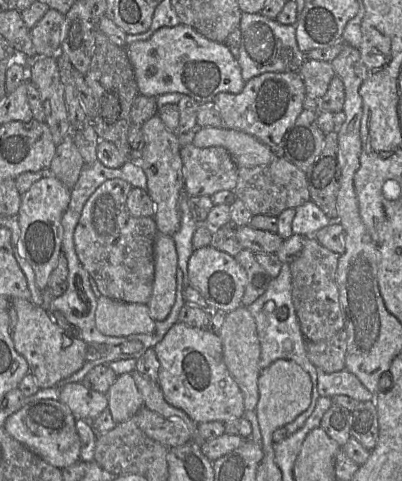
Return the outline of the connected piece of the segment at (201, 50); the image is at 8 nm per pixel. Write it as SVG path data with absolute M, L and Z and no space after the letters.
M183 23L161 27L148 40L129 43L125 47L133 65L140 95L158 97L181 93L198 103L211 103L221 93L240 93L246 81L238 60L225 43L212 41Z

